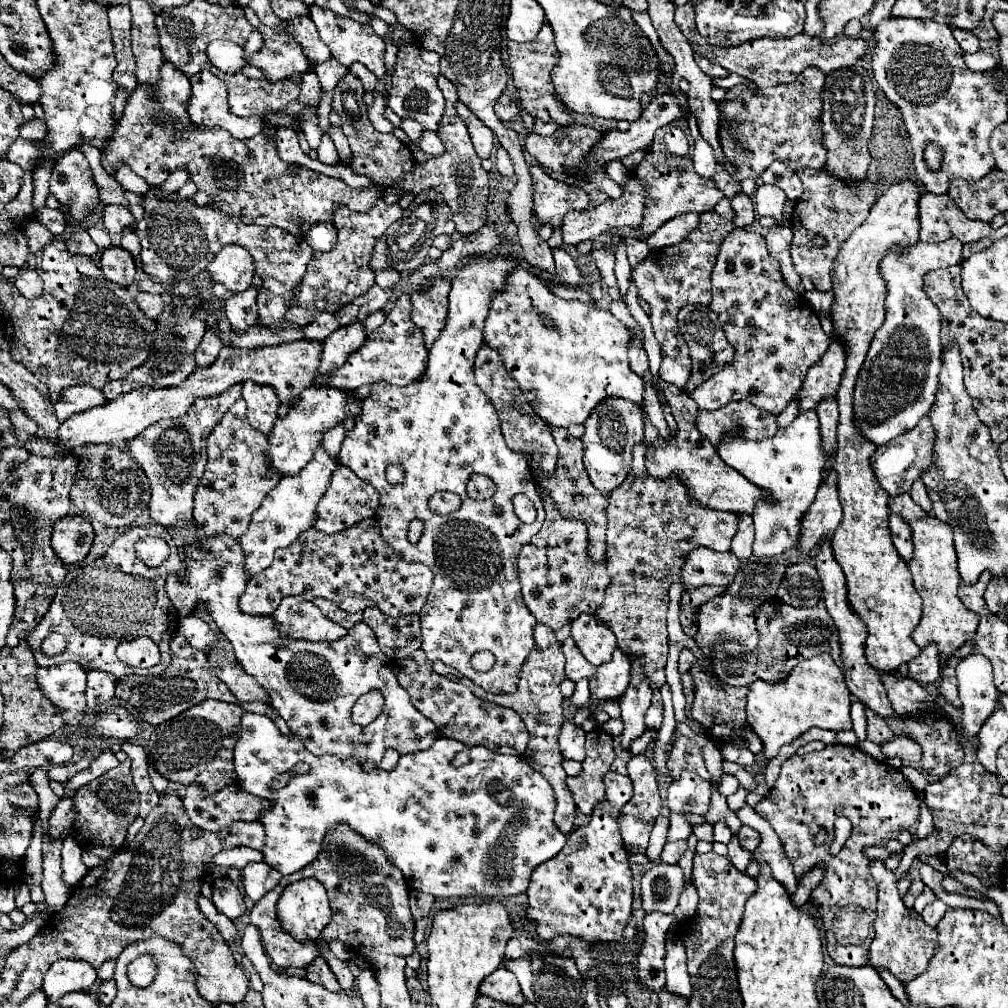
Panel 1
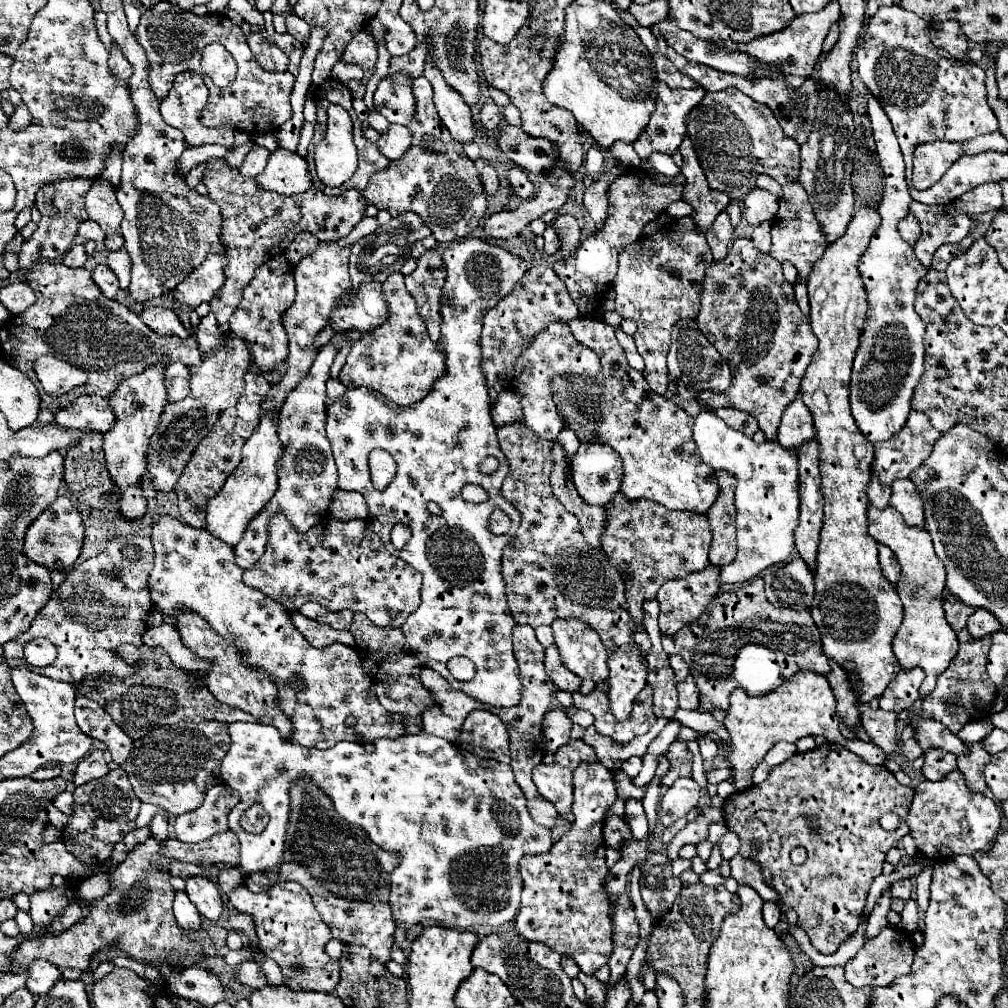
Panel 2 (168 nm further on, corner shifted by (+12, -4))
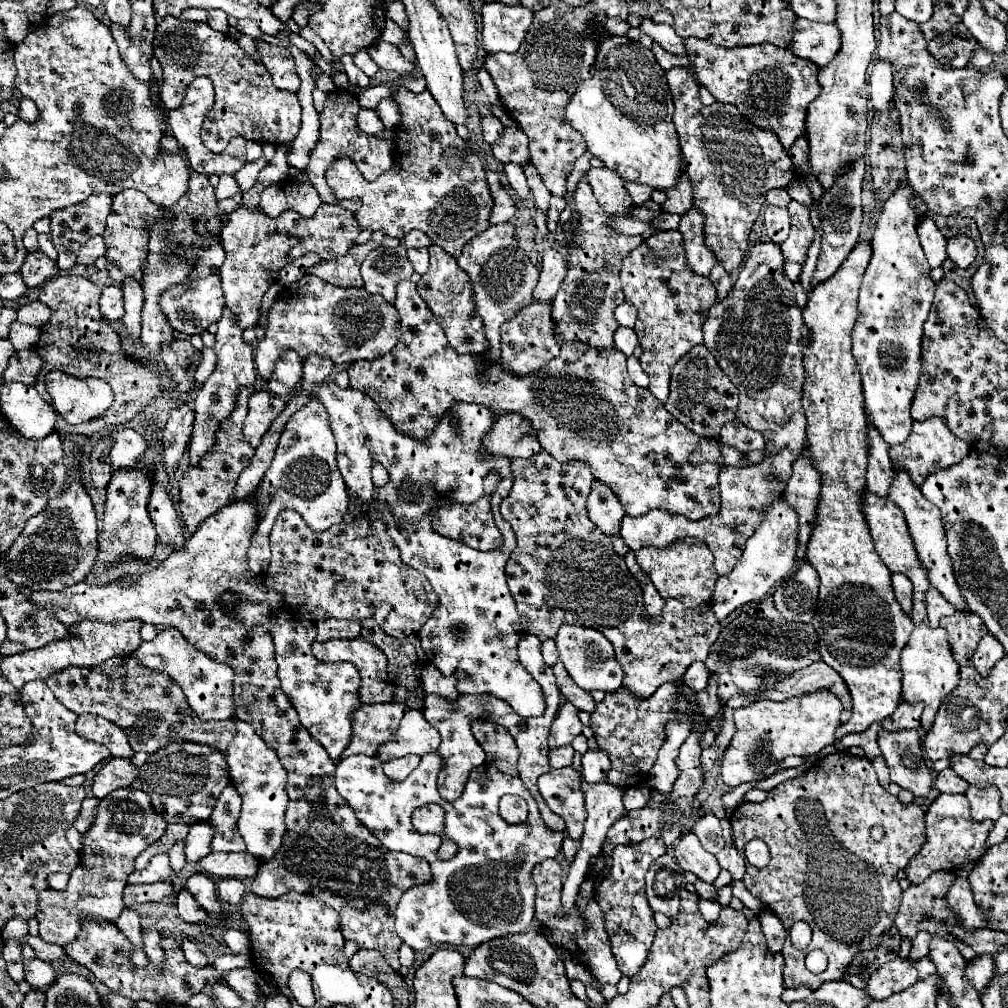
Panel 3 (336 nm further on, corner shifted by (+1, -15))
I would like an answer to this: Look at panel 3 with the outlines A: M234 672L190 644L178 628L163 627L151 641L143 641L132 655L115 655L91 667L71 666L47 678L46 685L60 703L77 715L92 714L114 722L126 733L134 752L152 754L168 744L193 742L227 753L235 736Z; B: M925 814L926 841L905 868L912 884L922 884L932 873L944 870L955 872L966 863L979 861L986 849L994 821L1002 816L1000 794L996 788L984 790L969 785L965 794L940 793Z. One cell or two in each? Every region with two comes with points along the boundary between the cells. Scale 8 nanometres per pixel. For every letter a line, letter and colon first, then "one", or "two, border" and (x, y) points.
A: two, border (130, 655), (141, 665), (166, 673), (179, 686), (187, 706), (201, 719), (234, 718)
B: two, border (965, 794), (964, 797), (969, 804), (969, 815), (974, 820), (991, 819), (993, 821)

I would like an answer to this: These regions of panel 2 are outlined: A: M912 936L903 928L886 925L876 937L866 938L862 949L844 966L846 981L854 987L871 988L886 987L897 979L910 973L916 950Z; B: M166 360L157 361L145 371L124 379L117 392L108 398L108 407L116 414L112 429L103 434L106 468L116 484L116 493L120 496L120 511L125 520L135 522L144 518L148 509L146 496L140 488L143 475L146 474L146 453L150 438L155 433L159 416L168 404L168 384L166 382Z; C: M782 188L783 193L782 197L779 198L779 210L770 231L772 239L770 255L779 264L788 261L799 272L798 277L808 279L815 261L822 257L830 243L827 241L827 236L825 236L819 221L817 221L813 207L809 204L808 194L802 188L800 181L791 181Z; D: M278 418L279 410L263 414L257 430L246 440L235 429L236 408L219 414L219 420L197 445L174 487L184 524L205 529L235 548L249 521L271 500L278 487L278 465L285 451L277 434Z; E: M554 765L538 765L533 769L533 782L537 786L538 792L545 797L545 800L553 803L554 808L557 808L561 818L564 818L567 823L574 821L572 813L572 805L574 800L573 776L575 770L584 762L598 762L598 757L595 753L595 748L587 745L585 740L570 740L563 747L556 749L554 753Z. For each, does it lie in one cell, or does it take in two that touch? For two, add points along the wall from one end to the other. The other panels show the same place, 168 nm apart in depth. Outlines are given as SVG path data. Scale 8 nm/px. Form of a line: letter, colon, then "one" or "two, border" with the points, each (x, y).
A: one
B: one
C: one
D: two, border (245, 439), (236, 467), (221, 488), (206, 502), (205, 528)
E: one

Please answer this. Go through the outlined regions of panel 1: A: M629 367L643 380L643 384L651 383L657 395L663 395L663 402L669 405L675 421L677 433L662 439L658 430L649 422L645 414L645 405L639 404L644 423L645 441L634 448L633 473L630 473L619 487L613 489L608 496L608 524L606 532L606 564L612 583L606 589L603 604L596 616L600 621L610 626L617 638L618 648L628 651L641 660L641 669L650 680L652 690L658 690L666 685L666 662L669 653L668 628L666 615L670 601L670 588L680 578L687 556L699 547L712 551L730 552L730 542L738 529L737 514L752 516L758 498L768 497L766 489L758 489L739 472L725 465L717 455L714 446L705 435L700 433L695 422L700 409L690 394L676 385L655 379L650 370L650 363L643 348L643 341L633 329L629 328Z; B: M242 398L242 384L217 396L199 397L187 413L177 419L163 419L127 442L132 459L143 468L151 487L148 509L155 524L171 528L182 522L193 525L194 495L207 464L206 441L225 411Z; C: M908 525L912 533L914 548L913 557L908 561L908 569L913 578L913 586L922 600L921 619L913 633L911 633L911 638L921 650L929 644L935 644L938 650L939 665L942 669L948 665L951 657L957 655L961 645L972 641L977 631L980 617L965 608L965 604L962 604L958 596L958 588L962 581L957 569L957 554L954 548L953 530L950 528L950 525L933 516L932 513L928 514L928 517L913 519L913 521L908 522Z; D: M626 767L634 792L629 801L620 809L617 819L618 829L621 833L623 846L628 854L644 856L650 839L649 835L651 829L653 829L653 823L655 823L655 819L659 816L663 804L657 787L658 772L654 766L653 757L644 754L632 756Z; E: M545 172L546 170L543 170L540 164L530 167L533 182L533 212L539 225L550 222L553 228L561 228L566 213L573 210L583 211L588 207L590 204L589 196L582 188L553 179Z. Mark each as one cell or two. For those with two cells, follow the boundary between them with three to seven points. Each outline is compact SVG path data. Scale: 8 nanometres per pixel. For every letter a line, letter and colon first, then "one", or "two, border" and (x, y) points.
A: two, border (645, 441), (644, 468), (648, 474), (661, 480), (676, 479), (698, 504), (736, 514)
B: one
C: one
D: one
E: one

